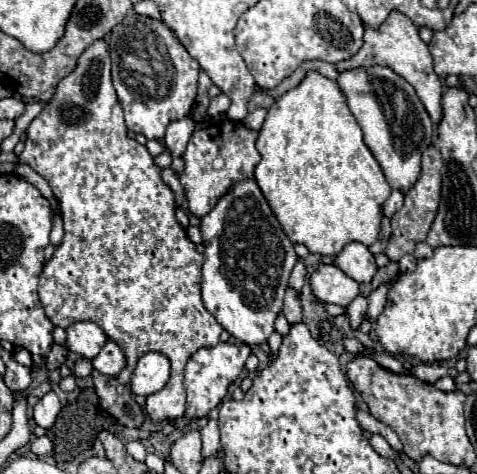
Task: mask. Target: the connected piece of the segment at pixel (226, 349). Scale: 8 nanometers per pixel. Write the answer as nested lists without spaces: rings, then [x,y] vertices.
[[[217,343],[215,347],[203,347],[191,355],[185,367],[185,389],[187,389],[187,409],[185,415],[175,421],[175,429],[183,431],[191,421],[207,417],[211,409],[215,409],[223,397],[227,395],[229,385],[239,377],[247,357],[251,353],[249,345],[231,345],[231,343]]]

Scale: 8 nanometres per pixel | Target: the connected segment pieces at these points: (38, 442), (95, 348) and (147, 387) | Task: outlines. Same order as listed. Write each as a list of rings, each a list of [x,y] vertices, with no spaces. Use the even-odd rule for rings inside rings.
[[[37,437],[35,441],[31,441],[31,451],[35,455],[43,457],[43,455],[47,455],[47,453],[53,451],[53,443],[49,441],[49,437]]]
[[[91,321],[73,323],[67,329],[67,347],[69,347],[69,351],[79,353],[85,359],[95,359],[105,343],[107,343],[105,331]]]
[[[145,353],[139,357],[129,389],[133,395],[151,395],[165,387],[169,379],[169,359],[161,353]]]

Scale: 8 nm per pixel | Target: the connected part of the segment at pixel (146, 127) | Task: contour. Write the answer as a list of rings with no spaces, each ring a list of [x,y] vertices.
[[[129,13],[109,35],[109,53],[113,61],[113,85],[131,131],[147,139],[163,139],[171,121],[189,115],[195,95],[199,63],[191,59],[173,31],[157,19]]]

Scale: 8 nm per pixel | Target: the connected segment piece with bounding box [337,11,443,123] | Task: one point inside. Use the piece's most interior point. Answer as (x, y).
(396, 44)

